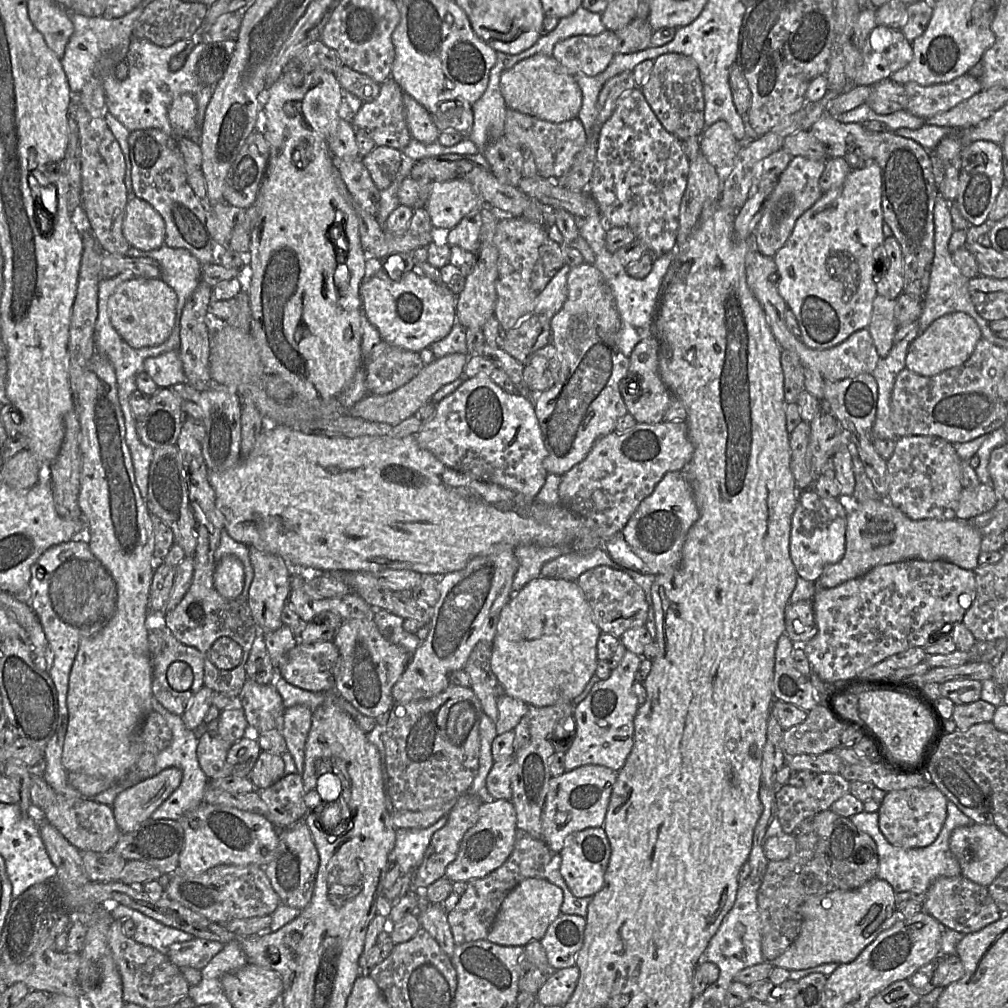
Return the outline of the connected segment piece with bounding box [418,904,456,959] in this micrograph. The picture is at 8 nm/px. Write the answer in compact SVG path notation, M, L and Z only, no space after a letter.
M430 904L425 912L418 916L421 927L439 944L441 950L451 959L455 942L447 919L448 912L443 905Z

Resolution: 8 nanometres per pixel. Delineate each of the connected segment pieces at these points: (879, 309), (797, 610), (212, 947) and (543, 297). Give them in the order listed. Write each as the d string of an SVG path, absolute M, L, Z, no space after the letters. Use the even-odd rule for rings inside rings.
M877 295L873 301L870 323L867 327L880 358L885 358L894 345L898 325L894 316L896 300Z
M812 601L788 603L785 608L785 632L795 645L803 645L816 634Z
M194 937L187 942L177 942L172 944L169 948L167 957L179 968L188 966L201 971L201 969L203 969L210 960L223 949L223 947L223 943Z
M564 264L549 281L543 291L537 294L534 314L545 315L550 320L562 308L568 293L567 277L571 267Z

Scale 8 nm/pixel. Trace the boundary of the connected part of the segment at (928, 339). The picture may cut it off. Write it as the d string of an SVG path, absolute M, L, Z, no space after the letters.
M964 312L945 314L920 333L909 345L905 365L908 370L921 376L934 376L964 363L973 353L981 338L976 321Z

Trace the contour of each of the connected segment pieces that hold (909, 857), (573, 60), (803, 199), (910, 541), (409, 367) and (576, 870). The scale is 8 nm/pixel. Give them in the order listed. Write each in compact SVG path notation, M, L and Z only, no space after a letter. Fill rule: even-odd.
M947 802L947 817L937 839L929 846L923 848L905 849L892 845L887 841L879 828L879 815L877 812L862 811L853 815L850 821L861 831L869 835L875 842L878 852L879 866L876 878L888 882L895 893L910 890L927 893L931 884L940 877L956 877L961 875L961 868L949 848L950 836L954 829L973 825L975 822L966 816L953 802Z
M606 29L595 35L577 35L555 44L552 57L572 75L595 76L606 69L616 54L617 39L615 32Z
M803 156L792 157L786 169L778 176L753 230L752 242L760 254L773 258L789 238L798 218L822 197L819 180L824 168L825 161Z
M886 499L852 504L847 514L844 555L838 562L826 566L815 584L817 587L833 588L861 577L877 566L911 559L944 560L973 571L979 566L982 538L981 533L966 521L912 520Z
M381 340L375 345L362 368L365 370L366 394L384 396L403 387L425 367L420 354L401 347L393 346Z
M602 827L587 828L568 835L559 855L562 859L560 873L575 897L592 898L601 890L611 855L610 843Z

